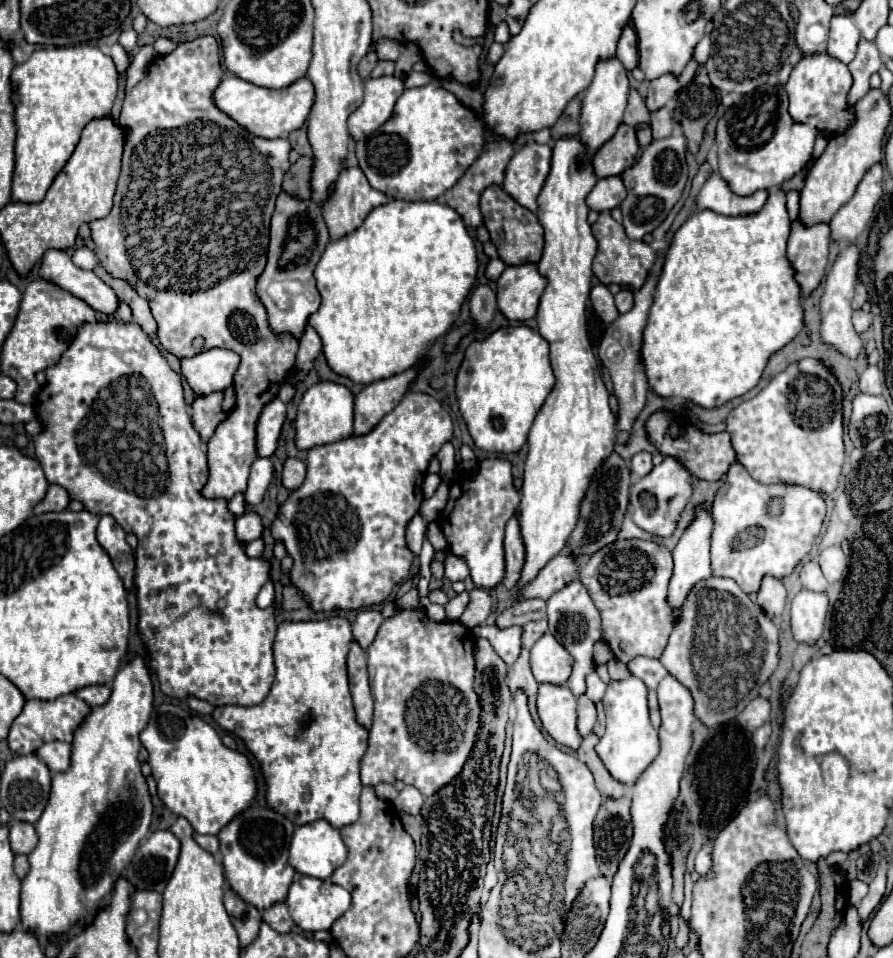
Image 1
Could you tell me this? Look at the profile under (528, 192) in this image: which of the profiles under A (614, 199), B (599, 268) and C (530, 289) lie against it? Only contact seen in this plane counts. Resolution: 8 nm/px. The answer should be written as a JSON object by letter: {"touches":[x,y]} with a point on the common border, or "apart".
{"A":"apart","B":"apart","C":"apart"}

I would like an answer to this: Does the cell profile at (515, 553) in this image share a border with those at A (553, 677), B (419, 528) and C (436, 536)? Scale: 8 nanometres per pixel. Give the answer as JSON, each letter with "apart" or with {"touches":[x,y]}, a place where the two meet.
{"A":"apart","B":"apart","C":"apart"}

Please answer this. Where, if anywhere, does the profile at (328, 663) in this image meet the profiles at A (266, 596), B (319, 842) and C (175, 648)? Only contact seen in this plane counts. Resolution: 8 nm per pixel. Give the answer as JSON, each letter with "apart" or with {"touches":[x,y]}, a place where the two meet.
{"A":"apart","B":{"touches":[319,819]},"C":{"touches":[272,680]}}

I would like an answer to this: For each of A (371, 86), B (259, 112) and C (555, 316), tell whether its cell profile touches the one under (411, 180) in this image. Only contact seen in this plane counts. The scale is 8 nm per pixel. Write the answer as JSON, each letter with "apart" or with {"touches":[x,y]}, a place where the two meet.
{"A":{"touches":[386,120]},"B":"apart","C":"apart"}

